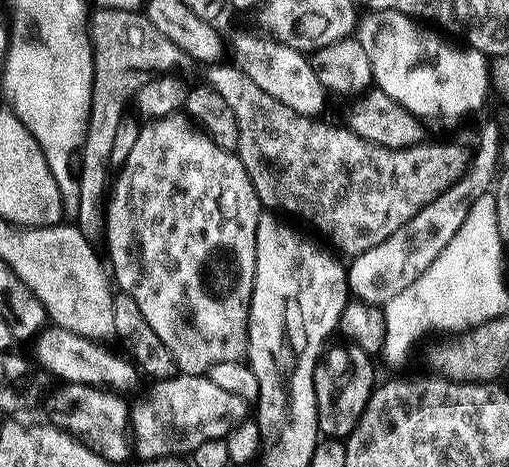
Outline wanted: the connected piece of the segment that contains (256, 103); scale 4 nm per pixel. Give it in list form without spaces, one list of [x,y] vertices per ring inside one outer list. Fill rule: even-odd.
[[[213,63],[206,69],[209,70],[206,71],[204,80],[215,91],[219,91],[219,95],[223,95],[223,99],[227,102],[227,107],[231,107],[231,111],[235,115],[235,123],[239,127],[239,143],[235,152],[241,158],[243,167],[255,187],[255,195],[261,201],[262,206],[269,211],[280,211],[279,209],[282,209],[285,213],[294,213],[295,216],[302,217],[307,224],[314,225],[334,245],[332,248],[338,254],[346,253],[346,258],[355,258],[361,253],[369,251],[376,244],[383,243],[389,235],[394,234],[409,219],[418,215],[420,209],[426,207],[427,203],[431,203],[437,196],[443,195],[445,191],[451,188],[464,175],[466,165],[470,162],[470,154],[467,151],[465,154],[463,146],[444,145],[443,142],[432,141],[432,139],[426,140],[419,145],[407,145],[402,149],[388,149],[379,143],[363,139],[357,133],[351,132],[348,127],[341,126],[340,129],[337,125],[328,125],[327,122],[321,121],[322,119],[304,117],[302,113],[297,113],[291,107],[287,107],[281,103],[279,99],[275,99],[269,95],[267,91],[263,91],[263,87],[258,87],[255,83],[255,79],[251,79],[242,69],[238,69],[232,63]]]

